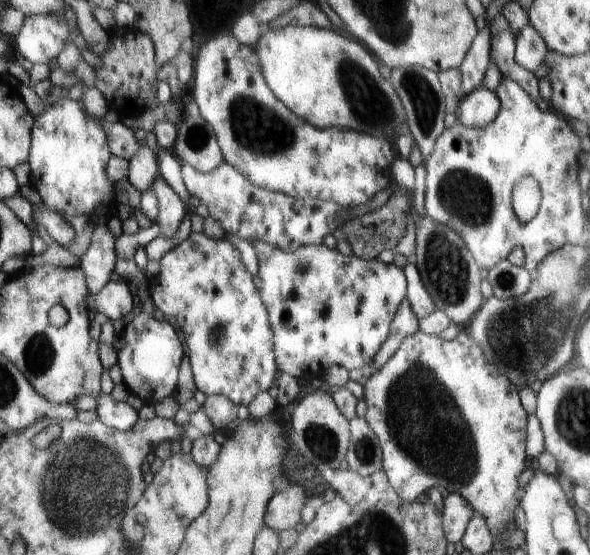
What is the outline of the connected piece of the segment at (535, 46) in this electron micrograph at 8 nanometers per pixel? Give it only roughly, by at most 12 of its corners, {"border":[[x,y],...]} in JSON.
{"border":[[527,24],[517,35],[514,58],[535,73],[548,49]]}

